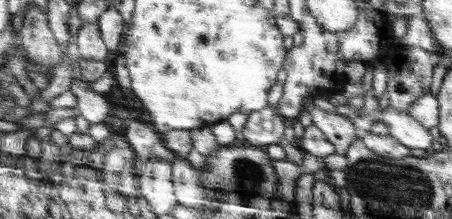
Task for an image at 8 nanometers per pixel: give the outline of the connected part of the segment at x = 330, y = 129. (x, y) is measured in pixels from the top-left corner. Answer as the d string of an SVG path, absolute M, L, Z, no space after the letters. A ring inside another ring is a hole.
M312 102L310 107L303 107L303 112L308 110L313 124L325 133L327 140L332 142L335 153L345 154L346 150L358 139L358 131L351 123L351 117L339 115L316 107Z

